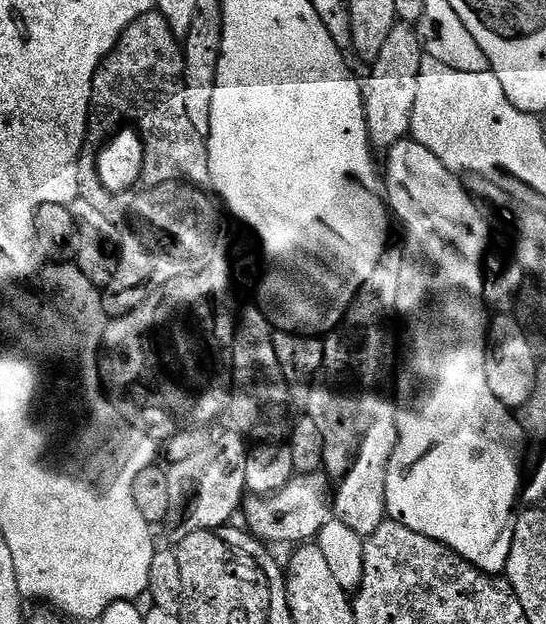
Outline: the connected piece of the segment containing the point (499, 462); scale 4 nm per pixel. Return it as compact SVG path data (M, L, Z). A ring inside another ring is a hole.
M403 141L392 145L388 152L388 158L390 158L390 183L391 187L388 187L388 191L394 194L394 199L399 203L402 208L399 209L398 215L396 211L396 219L406 226L406 255L405 258L408 262L404 267L404 274L402 277L402 288L400 289L400 297L402 302L400 304L403 312L407 311L410 314L410 375L414 378L414 392L410 395L410 404L407 407L401 408L398 416L398 444L396 449L392 453L390 458L390 464L388 465L388 473L386 474L386 514L391 519L395 519L400 525L404 525L408 529L412 529L416 533L424 533L424 537L432 537L432 541L440 541L445 547L456 552L460 557L464 557L473 567L479 567L482 571L486 572L491 577L498 577L506 570L506 562L508 561L508 553L512 549L512 537L514 536L514 521L516 518L516 512L519 510L518 499L520 503L520 496L524 491L524 475L522 479L522 454L526 451L526 443L528 444L528 436L520 422L519 416L515 414L511 408L504 406L500 401L500 397L496 397L496 393L492 393L492 389L488 385L488 369L486 368L486 356L488 354L488 319L486 323L486 315L488 316L488 304L485 300L486 297L486 285L488 282L488 275L482 272L482 262L486 259L486 250L490 247L490 219L485 215L483 204L479 202L475 196L471 195L467 184L461 183L459 176L446 168L444 161L440 161L440 157L436 157L436 153L431 153L430 150L424 149L424 145L413 141Z

